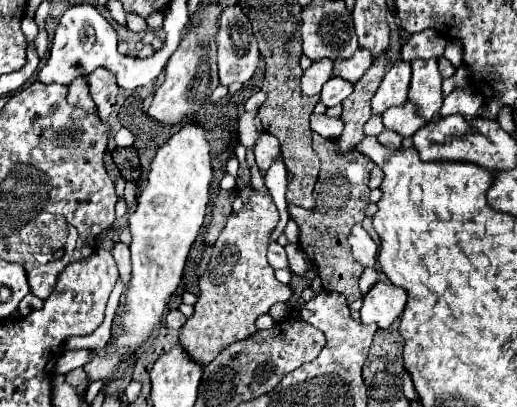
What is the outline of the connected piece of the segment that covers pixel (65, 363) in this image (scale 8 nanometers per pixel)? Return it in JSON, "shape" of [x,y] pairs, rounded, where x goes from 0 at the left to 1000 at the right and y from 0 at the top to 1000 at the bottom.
{"shape":[[[128,860],[108,889],[108,919],[128,919],[143,904],[155,904],[174,889],[178,860]]]}

